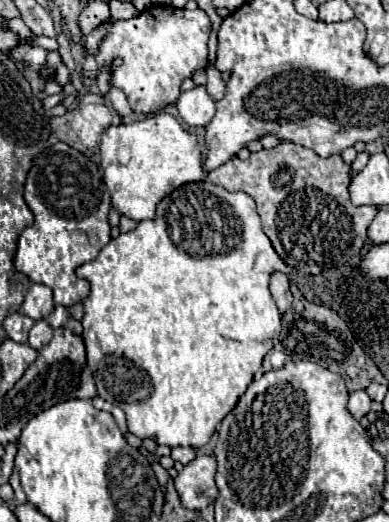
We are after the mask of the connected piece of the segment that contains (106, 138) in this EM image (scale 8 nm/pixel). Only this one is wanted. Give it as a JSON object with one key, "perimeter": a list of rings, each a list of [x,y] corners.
{"perimeter":[[[168,113],[148,115],[132,123],[112,125],[104,131],[100,143],[104,183],[112,193],[112,205],[120,215],[134,221],[154,219],[154,209],[176,187],[202,179],[202,151],[198,137],[186,131],[176,117]]]}

